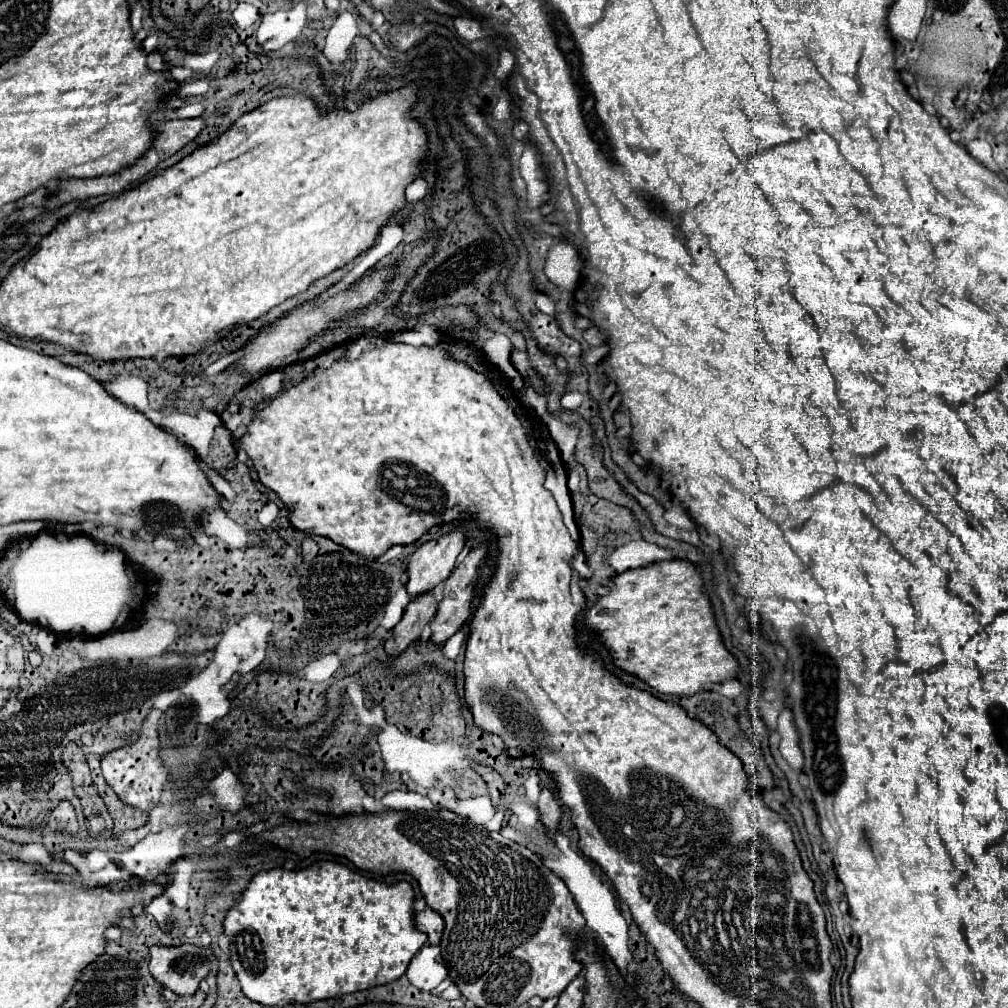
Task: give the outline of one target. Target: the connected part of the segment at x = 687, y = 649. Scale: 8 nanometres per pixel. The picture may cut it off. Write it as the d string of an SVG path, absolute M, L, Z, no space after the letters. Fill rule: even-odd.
M683 559L619 573L611 591L589 609L585 623L601 633L617 667L641 677L659 693L697 695L715 683L735 679L741 671L723 643L699 567Z

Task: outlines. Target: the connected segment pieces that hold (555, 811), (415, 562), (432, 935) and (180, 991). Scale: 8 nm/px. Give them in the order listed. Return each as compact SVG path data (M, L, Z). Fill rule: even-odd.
M543 787L541 789L541 795L539 795L539 811L541 811L541 821L547 829L557 829L559 825L559 819L561 819L561 807L559 807L559 801L553 793L551 787Z
M455 527L449 533L441 535L439 539L431 539L423 543L407 563L409 581L407 591L411 597L417 597L419 593L431 591L441 581L445 581L459 557L459 553L465 547L465 529Z
M425 909L425 911L415 913L415 927L427 933L429 945L439 945L439 939L443 935L443 917L437 911Z
M153 945L149 953L151 975L177 995L193 995L209 973L209 959L197 945Z

